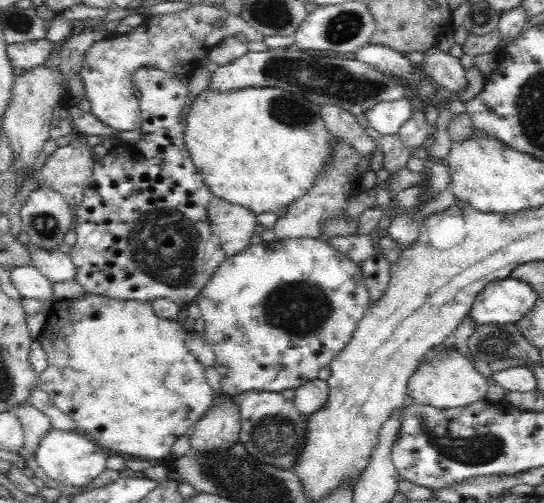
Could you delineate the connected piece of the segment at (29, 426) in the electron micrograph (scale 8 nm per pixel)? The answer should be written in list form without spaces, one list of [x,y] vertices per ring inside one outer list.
[[[27,403],[26,407],[19,407],[16,415],[24,430],[24,446],[27,448],[29,456],[34,456],[36,460],[39,443],[52,427],[51,421],[43,411],[40,411],[31,403]]]

